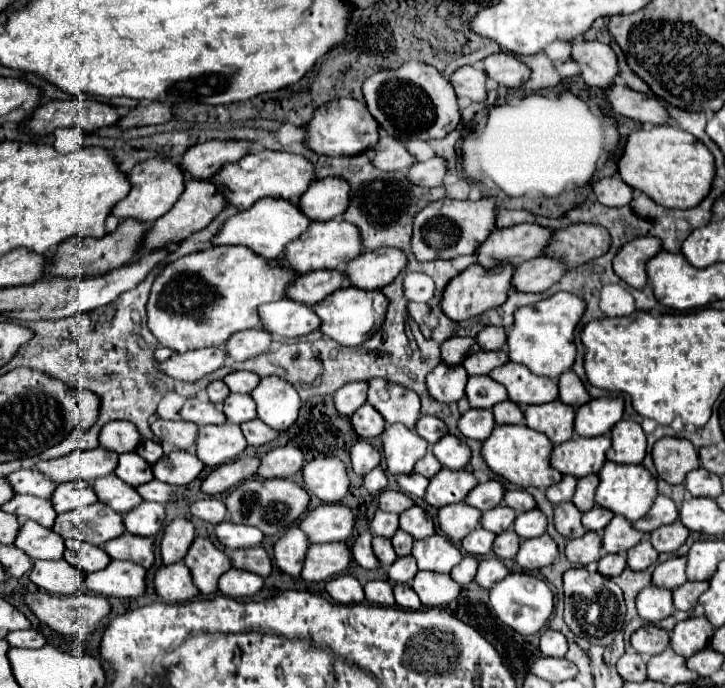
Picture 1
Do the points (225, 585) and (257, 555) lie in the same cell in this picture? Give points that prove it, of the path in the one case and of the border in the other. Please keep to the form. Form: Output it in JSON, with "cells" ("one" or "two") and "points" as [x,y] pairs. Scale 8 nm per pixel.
{"cells":"two","points":[[231,567],[240,570],[247,570],[248,572],[258,574],[258,576],[263,576],[263,579],[265,579]]}

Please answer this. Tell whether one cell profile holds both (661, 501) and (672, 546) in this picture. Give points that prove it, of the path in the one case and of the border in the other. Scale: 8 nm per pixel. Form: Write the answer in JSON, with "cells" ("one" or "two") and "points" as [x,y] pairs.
{"cells":"two","points":[[647,535],[650,532],[653,532],[654,530],[660,528],[660,526],[673,524],[674,522],[677,522],[679,519]]}

